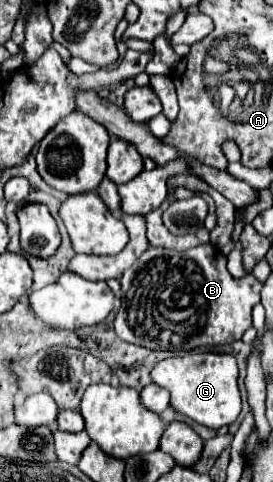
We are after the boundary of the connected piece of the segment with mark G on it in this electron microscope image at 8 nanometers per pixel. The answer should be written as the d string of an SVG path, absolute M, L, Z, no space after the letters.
M187 353L159 361L151 377L157 385L169 389L175 411L209 429L223 429L231 425L241 411L241 395L237 387L237 361L227 353Z

